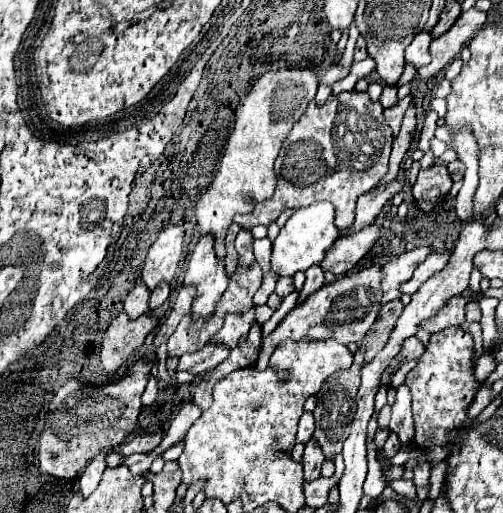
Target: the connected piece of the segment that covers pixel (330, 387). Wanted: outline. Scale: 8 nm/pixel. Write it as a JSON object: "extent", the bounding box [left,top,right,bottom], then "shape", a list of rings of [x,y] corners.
{"extent":[313,346,365,458],"shape":[[[359,346],[359,350],[355,352],[353,366],[349,370],[341,370],[341,372],[331,374],[319,390],[319,394],[323,394],[323,396],[317,400],[317,406],[315,406],[315,412],[313,412],[315,414],[315,424],[317,424],[313,438],[319,442],[319,446],[323,448],[327,458],[333,458],[343,448],[343,442],[345,442],[345,436],[347,436],[347,426],[351,424],[351,414],[355,414],[355,394],[357,394],[357,388],[359,388],[359,382],[361,382],[359,372],[363,368],[363,358],[365,358],[365,350],[363,350],[363,346]]]}

